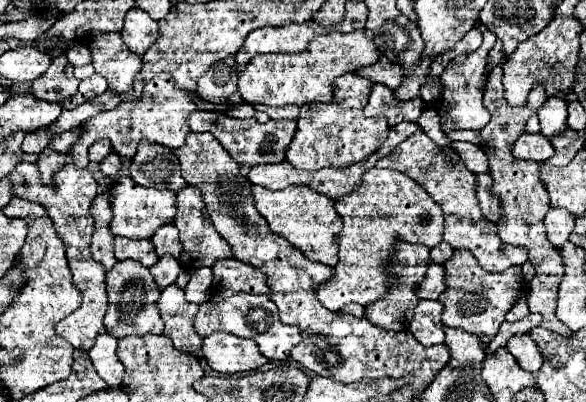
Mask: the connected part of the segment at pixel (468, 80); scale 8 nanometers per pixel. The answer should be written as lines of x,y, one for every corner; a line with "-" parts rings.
479,21
475,23
475,29
479,29
483,33
483,45
473,53
455,57
439,77
443,81
443,85
445,85
445,93
443,93
441,105
439,105
441,129
445,133
463,131
463,129
477,129
479,131
491,119
489,111
483,107
481,101
483,101
483,85
487,81
487,57
489,57
489,49
495,45
497,37
489,29
485,29

